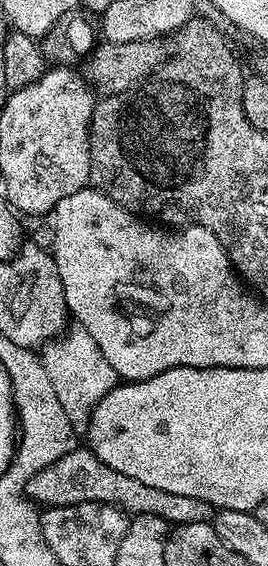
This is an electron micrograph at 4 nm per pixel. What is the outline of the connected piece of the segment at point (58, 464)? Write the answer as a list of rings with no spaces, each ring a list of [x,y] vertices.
[[[74,447],[62,459],[50,463],[28,482],[27,492],[37,506],[77,505],[78,503],[102,503],[113,505],[128,515],[147,515],[161,517],[169,526],[175,527],[199,521],[211,522],[214,510],[210,503],[202,503],[202,499],[190,499],[186,495],[170,495],[170,491],[158,491],[154,487],[146,487],[146,483],[138,483],[138,479],[130,479],[130,475],[122,475],[114,471],[114,467],[106,467],[102,459],[98,459],[87,447]]]

